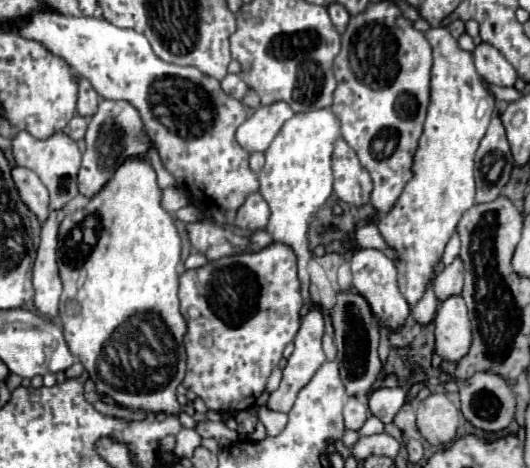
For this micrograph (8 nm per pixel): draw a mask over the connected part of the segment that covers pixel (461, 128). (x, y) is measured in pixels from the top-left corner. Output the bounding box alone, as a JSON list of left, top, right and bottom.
[378,27,494,305]

